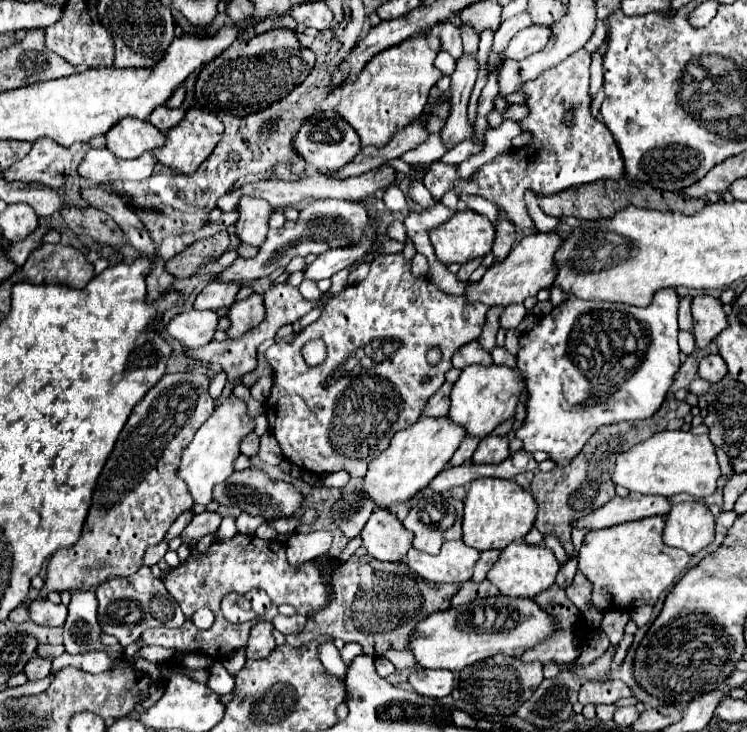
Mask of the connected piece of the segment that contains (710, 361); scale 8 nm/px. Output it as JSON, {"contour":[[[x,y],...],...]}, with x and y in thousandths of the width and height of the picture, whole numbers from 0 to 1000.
{"contour":[[[949,484],[936,495],[936,508],[933,511],[936,511],[936,516],[957,525],[973,511],[971,492],[963,484]]]}

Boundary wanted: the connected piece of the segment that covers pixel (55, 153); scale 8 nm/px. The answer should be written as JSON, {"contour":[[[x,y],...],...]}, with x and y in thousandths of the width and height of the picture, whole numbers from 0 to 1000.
{"contour":[[[58,189],[44,197],[41,208],[31,219],[9,230],[9,235],[4,235],[4,243],[9,249],[55,249],[66,257],[84,257],[87,243],[95,232],[95,219],[98,210],[92,202]]]}

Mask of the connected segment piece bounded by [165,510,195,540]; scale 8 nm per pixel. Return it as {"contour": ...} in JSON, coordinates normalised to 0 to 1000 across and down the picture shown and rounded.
{"contour":[[[248,697],[234,713],[232,713],[232,719],[226,721],[226,727],[221,730],[221,738],[229,738],[229,735],[234,735],[234,732],[240,732],[248,721],[250,721],[250,716],[258,710],[258,697]]]}

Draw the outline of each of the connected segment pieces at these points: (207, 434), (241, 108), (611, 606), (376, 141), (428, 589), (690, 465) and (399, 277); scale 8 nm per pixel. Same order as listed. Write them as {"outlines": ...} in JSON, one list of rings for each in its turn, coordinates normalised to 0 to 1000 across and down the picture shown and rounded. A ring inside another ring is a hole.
{"outlines":[[[[307,541],[299,552],[293,552],[285,568],[264,587],[258,604],[245,617],[245,628],[240,639],[240,650],[253,664],[261,689],[277,691],[280,686],[285,686],[285,664],[296,661],[315,645],[312,631],[323,620],[320,615],[323,601],[339,587],[341,587],[341,574],[331,566],[331,552],[317,541]]],[[[365,38],[339,52],[325,52],[299,68],[282,87],[277,87],[264,109],[261,126],[269,145],[285,156],[331,158],[347,153],[384,131],[400,112],[406,112],[422,90],[422,74],[414,66],[403,66],[398,44],[387,38]]],[[[871,705],[847,710],[845,716],[829,716],[823,735],[805,735],[799,727],[788,727],[775,751],[775,781],[794,798],[791,825],[799,836],[845,836],[861,825],[877,825],[882,814],[917,781],[925,760],[914,751],[888,743],[885,730],[890,721],[890,705]]],[[[564,44],[561,49],[550,49],[499,77],[475,109],[456,117],[451,153],[478,178],[486,199],[518,197],[526,180],[539,178],[548,167],[564,158],[577,117],[593,104],[590,96],[582,93],[588,71],[590,55],[577,44]]],[[[475,757],[446,781],[443,798],[443,825],[416,839],[403,866],[384,869],[387,883],[400,885],[427,866],[440,866],[459,877],[483,880],[486,891],[499,899],[521,885],[539,888],[556,852],[577,836],[601,831],[606,811],[614,806],[614,798],[577,798],[556,787],[542,768],[507,768],[497,760],[481,762]]],[[[917,587],[904,590],[880,590],[863,604],[847,609],[826,626],[821,658],[845,672],[855,675],[877,675],[877,678],[904,678],[904,675],[925,675],[928,680],[946,680],[960,667],[963,634],[957,609],[949,596],[930,596]]],[[[539,344],[505,350],[497,361],[494,377],[446,404],[432,421],[427,437],[406,448],[390,467],[368,467],[355,481],[368,508],[355,560],[363,590],[382,626],[424,650],[451,642],[465,642],[470,650],[486,650],[494,631],[518,612],[523,598],[564,571],[572,546],[596,522],[596,508],[604,503],[606,481],[641,462],[652,426],[655,421],[641,423],[641,415],[625,415],[622,404],[596,402],[569,377],[556,377],[550,372],[550,355],[545,355]],[[419,462],[430,462],[438,473],[438,492],[422,503],[411,500],[403,489],[406,470]],[[577,475],[590,478],[590,492],[585,497],[572,492]]]]}

